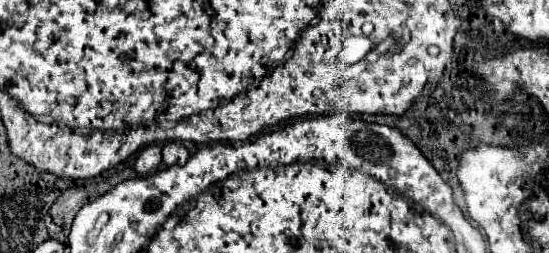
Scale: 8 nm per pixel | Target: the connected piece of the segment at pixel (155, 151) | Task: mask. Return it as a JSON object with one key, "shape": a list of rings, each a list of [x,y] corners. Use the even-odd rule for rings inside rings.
{"shape":[[[154,144],[154,146],[144,148],[144,150],[138,154],[136,164],[134,164],[134,170],[136,170],[138,176],[152,174],[154,170],[160,168],[160,164],[162,164],[162,152],[160,152],[160,150],[162,150],[162,148]]]}

